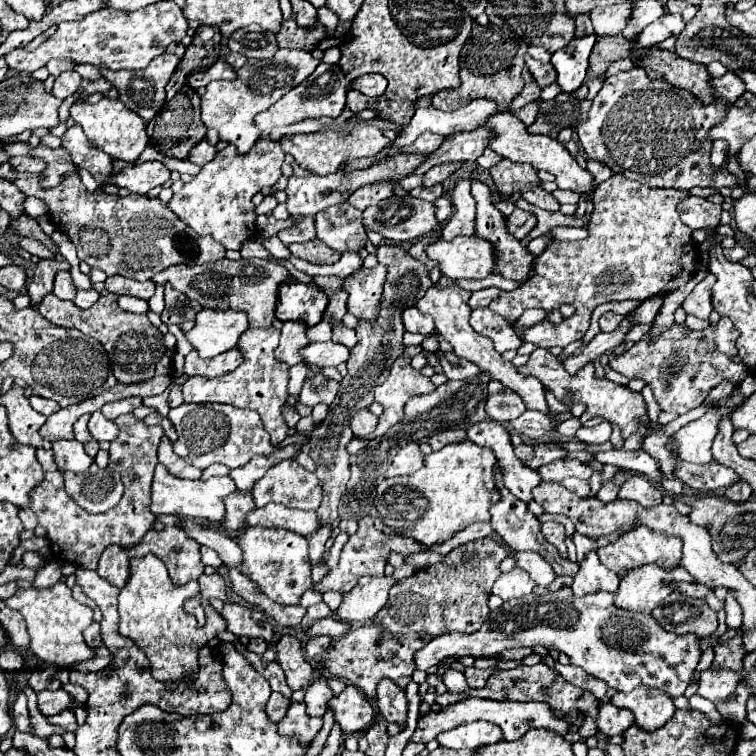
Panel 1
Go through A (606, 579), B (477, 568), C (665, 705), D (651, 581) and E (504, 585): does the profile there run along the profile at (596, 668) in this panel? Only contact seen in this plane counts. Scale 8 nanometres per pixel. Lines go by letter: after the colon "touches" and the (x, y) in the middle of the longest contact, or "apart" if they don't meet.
A: touches (589, 593)
B: touches (465, 632)
C: touches (647, 688)
D: touches (627, 609)
E: touches (518, 597)

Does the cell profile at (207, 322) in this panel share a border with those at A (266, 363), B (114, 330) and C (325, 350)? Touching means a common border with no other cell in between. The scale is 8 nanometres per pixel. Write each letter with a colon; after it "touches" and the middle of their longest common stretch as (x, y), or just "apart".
A: touches (240, 336)
B: apart
C: apart

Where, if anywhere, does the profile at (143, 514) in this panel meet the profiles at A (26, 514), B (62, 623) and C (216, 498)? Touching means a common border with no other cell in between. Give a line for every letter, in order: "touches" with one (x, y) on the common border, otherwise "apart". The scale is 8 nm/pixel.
A: touches (34, 513)
B: apart
C: touches (151, 493)

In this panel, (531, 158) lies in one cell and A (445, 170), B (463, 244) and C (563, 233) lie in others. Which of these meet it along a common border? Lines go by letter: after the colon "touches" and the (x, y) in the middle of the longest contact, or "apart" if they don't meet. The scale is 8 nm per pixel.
A: apart
B: apart
C: apart

